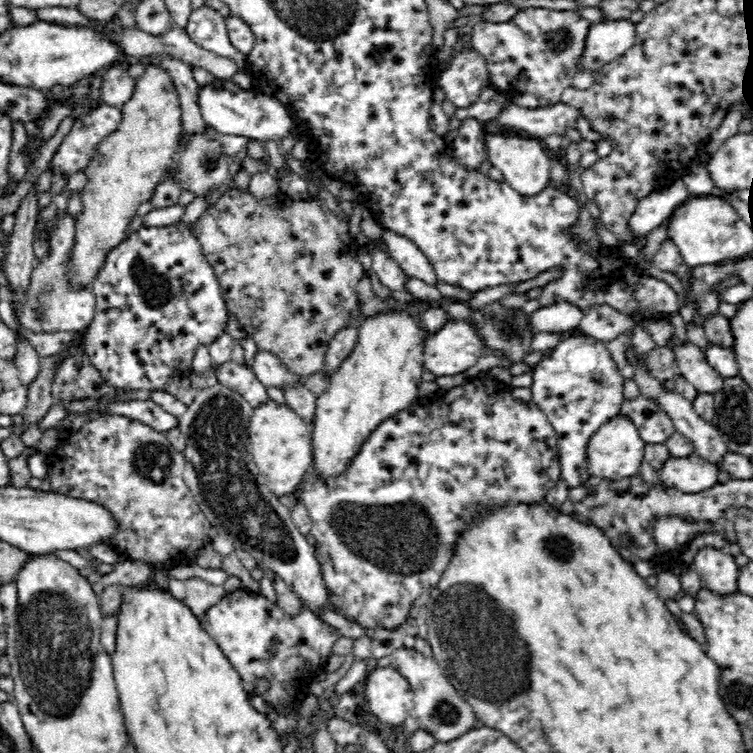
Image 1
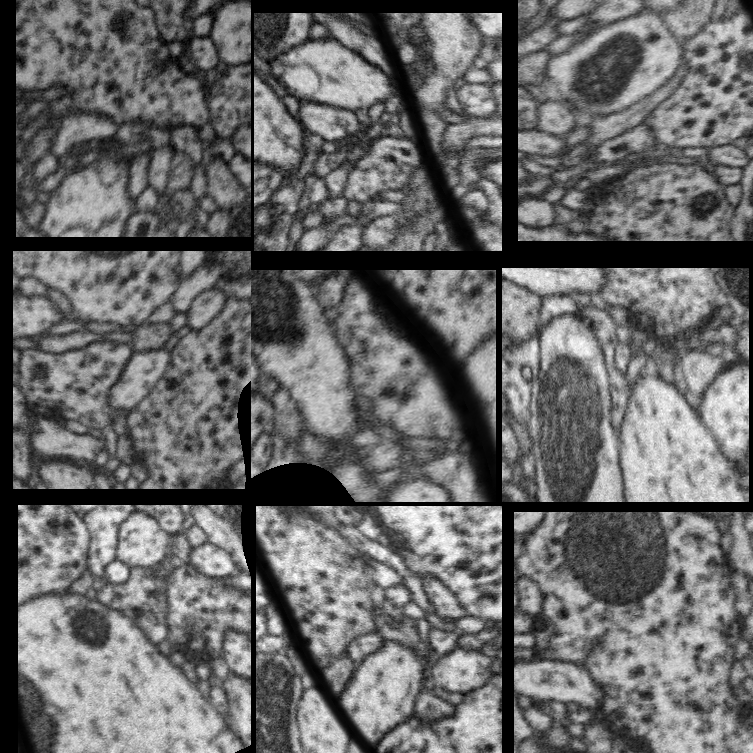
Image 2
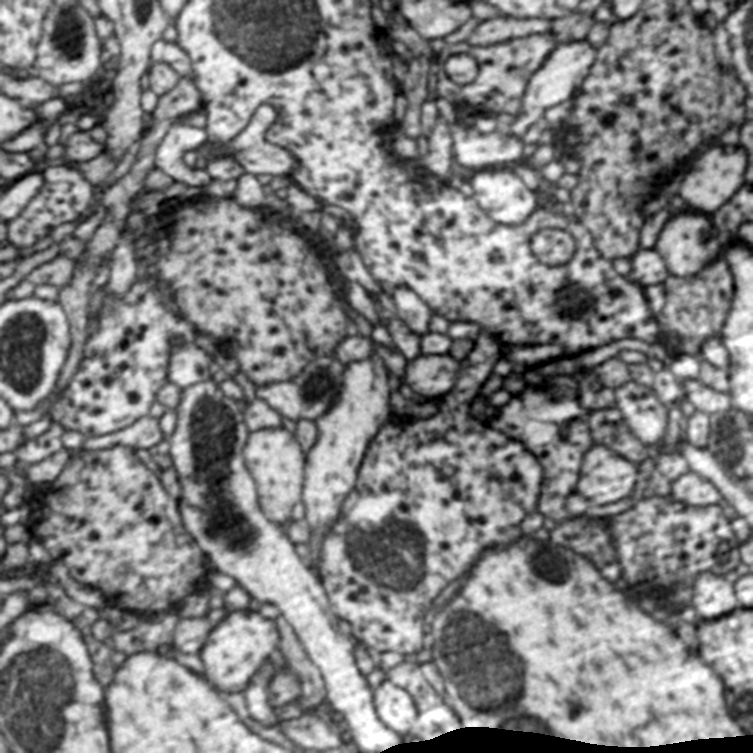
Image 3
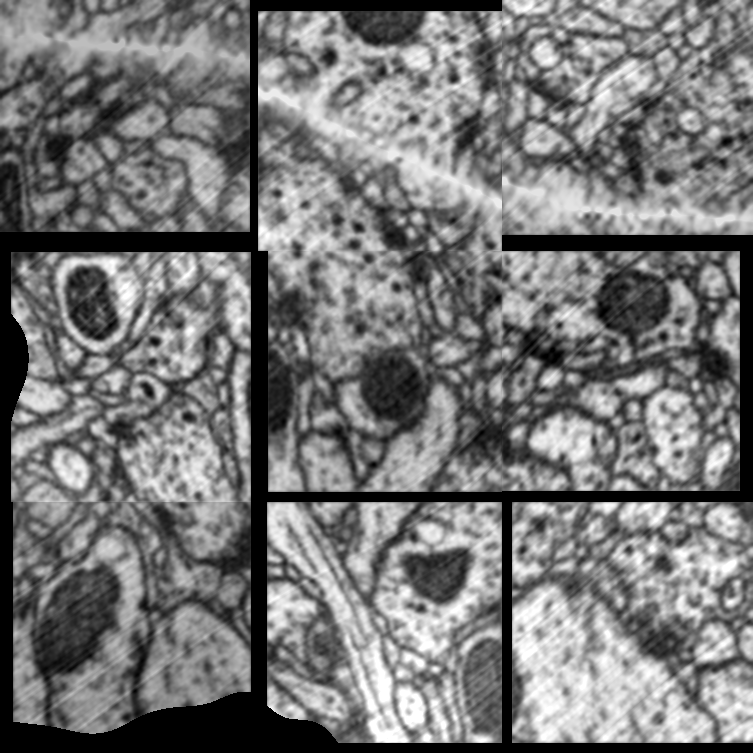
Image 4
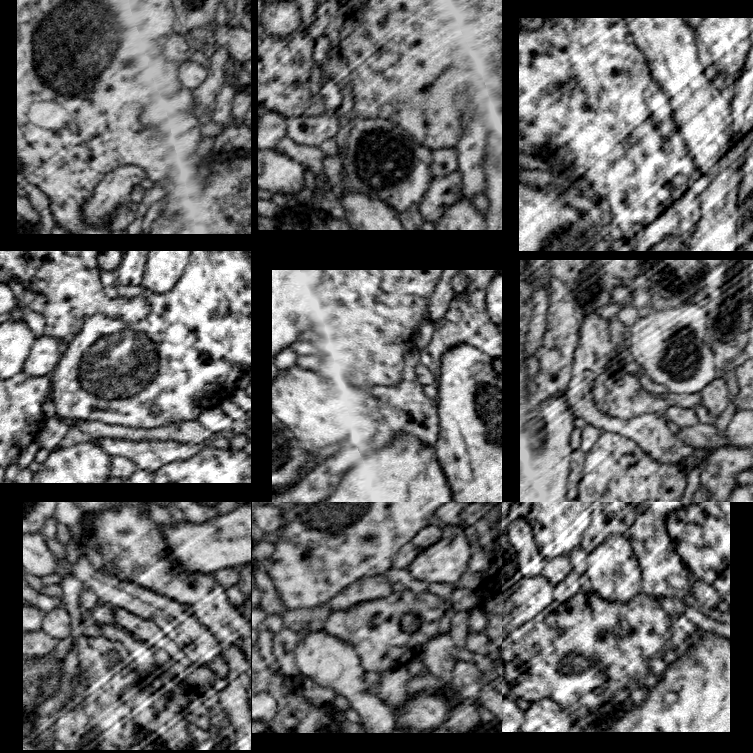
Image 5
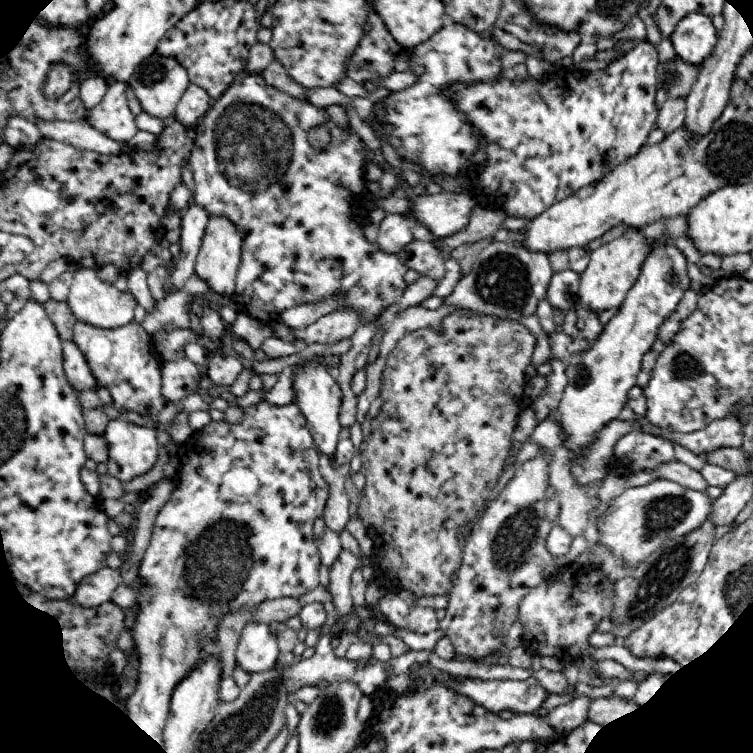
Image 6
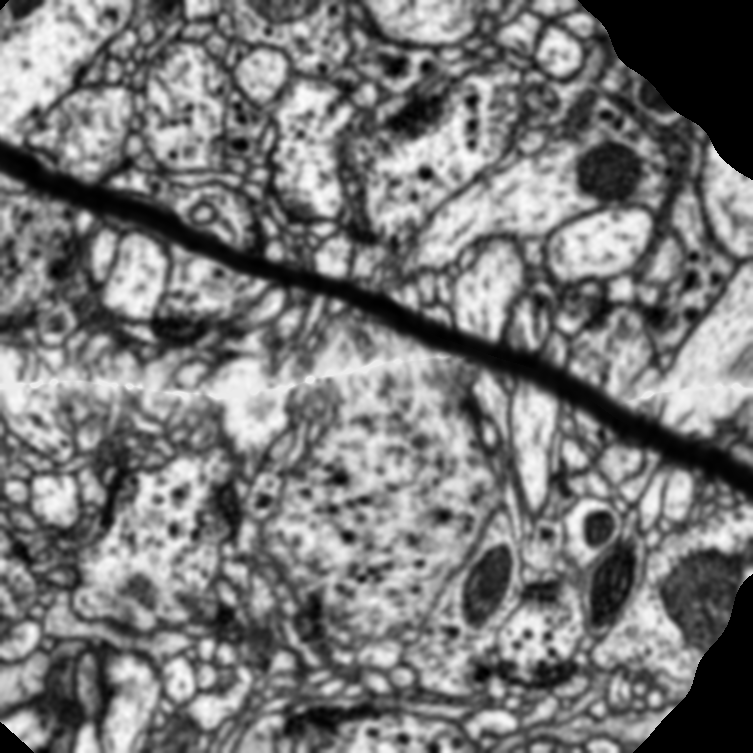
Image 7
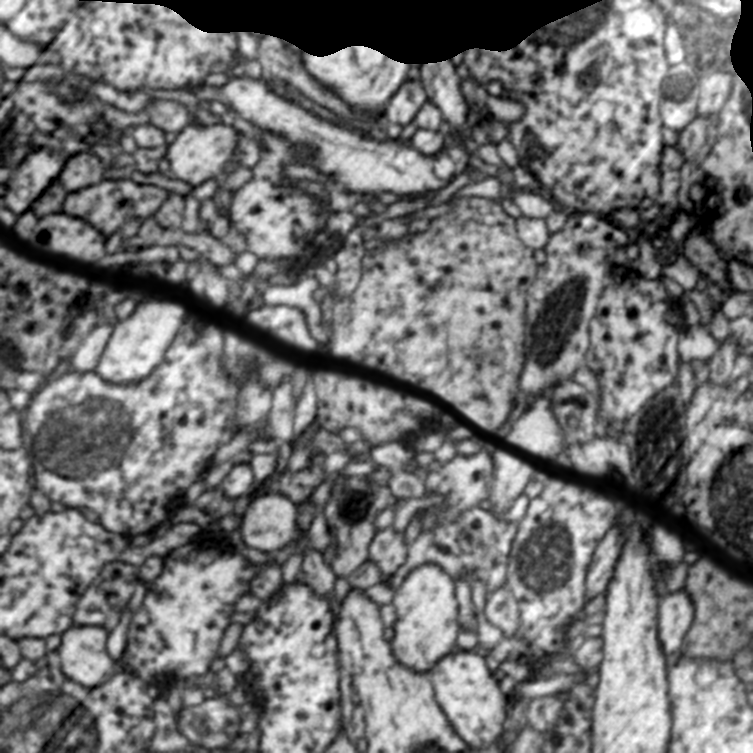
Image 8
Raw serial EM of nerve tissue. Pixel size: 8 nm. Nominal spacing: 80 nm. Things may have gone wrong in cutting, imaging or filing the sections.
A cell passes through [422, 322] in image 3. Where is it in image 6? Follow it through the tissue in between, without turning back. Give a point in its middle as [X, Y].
[393, 236]

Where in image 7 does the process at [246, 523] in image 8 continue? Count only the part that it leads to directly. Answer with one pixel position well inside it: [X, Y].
[331, 259]

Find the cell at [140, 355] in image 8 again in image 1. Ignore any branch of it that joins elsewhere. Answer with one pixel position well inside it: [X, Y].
[526, 164]

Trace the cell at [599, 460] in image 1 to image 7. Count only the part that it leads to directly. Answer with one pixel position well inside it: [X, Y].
[260, 75]

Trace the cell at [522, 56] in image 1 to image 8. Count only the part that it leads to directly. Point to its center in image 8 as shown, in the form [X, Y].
[109, 207]

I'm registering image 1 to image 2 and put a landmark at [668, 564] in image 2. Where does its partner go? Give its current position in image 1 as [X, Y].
[365, 2]

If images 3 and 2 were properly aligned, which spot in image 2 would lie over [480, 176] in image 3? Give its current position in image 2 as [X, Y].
[55, 473]

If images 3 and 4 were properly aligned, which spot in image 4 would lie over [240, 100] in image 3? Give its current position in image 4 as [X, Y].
[329, 63]

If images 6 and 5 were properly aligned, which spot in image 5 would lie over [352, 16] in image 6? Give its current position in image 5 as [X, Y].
[580, 532]

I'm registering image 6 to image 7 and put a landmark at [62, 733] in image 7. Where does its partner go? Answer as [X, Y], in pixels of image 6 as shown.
[124, 684]

